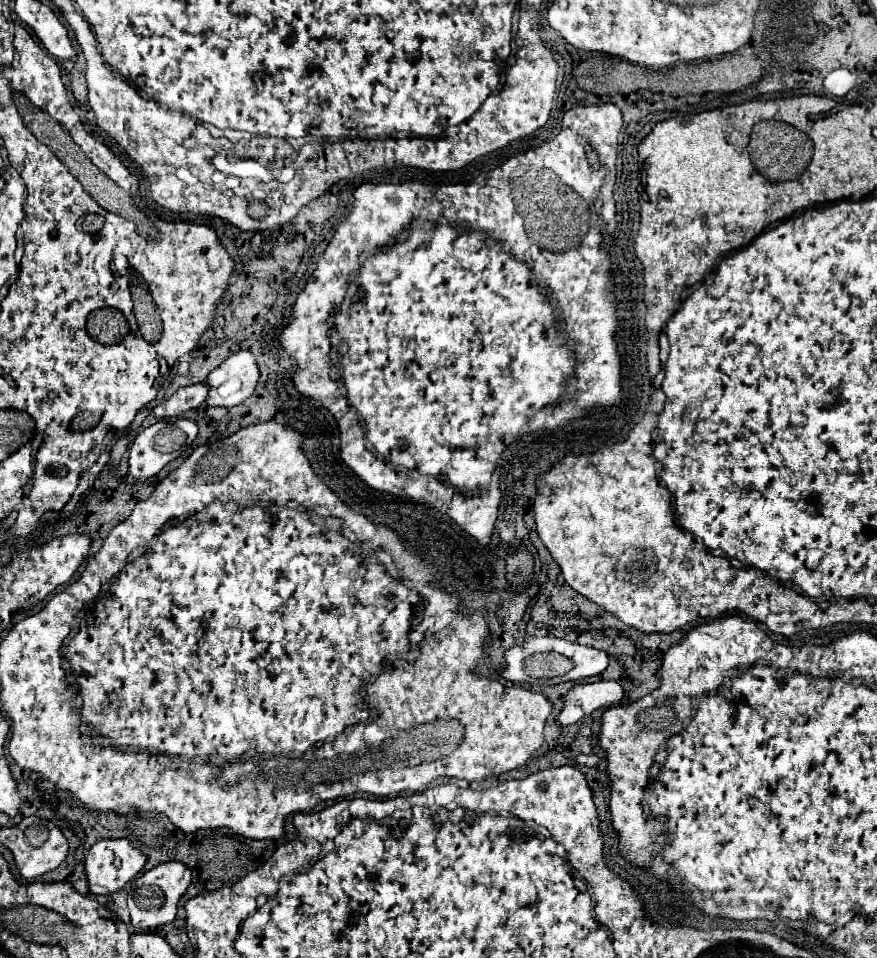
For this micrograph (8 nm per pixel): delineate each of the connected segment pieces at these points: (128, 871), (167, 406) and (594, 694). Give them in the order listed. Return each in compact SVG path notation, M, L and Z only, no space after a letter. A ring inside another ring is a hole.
M126 839L98 841L86 855L88 887L94 895L110 895L136 877L144 863L146 857Z
M204 383L178 389L168 401L154 407L154 417L178 417L190 409L200 407L208 397L208 387Z
M594 681L586 685L574 685L564 695L564 707L556 717L558 725L578 723L584 715L590 715L596 709L616 705L622 701L624 689L616 681Z

